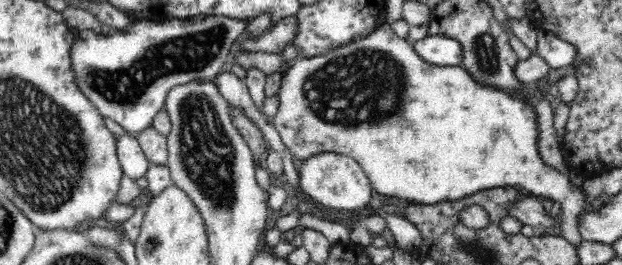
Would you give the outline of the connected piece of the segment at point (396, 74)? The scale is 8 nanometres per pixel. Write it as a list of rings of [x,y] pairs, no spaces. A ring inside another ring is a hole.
[[[386,22],[367,37],[330,50],[324,55],[304,59],[296,58],[293,66],[282,76],[278,95],[281,99],[281,105],[273,118],[273,124],[278,130],[283,144],[300,160],[305,160],[309,156],[317,154],[317,152],[335,152],[350,156],[363,166],[362,170],[368,176],[370,186],[379,194],[393,196],[394,200],[403,198],[403,200],[419,205],[436,205],[442,202],[466,199],[468,196],[477,195],[494,188],[520,186],[524,192],[537,198],[547,197],[552,201],[561,202],[564,214],[559,216],[561,222],[559,233],[562,238],[570,241],[576,248],[585,242],[578,227],[579,212],[582,207],[581,190],[577,191],[574,187],[570,187],[568,177],[565,174],[558,174],[555,167],[547,165],[539,155],[539,131],[535,106],[530,104],[518,91],[503,90],[502,88],[495,88],[495,86],[487,88],[485,84],[471,76],[471,73],[464,66],[437,66],[425,62],[417,54],[414,46],[411,46],[407,40],[400,38],[393,31],[392,26]],[[371,74],[377,74],[377,78],[375,80],[365,80],[365,78],[371,78]]]

